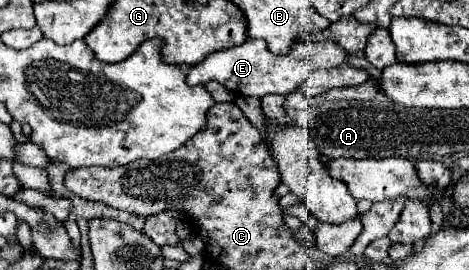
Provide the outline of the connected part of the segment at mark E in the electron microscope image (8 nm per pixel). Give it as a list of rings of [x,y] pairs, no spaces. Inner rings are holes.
[[[248,39],[246,43],[216,51],[208,55],[202,63],[194,65],[186,77],[186,83],[190,85],[206,85],[208,81],[218,81],[228,91],[244,97],[264,97],[266,93],[282,93],[288,95],[294,89],[298,89],[298,83],[306,79],[306,75],[314,69],[332,69],[346,63],[348,53],[338,47],[338,43],[308,43],[298,41],[290,47],[288,55],[274,55],[268,51],[266,43],[262,39]]]

